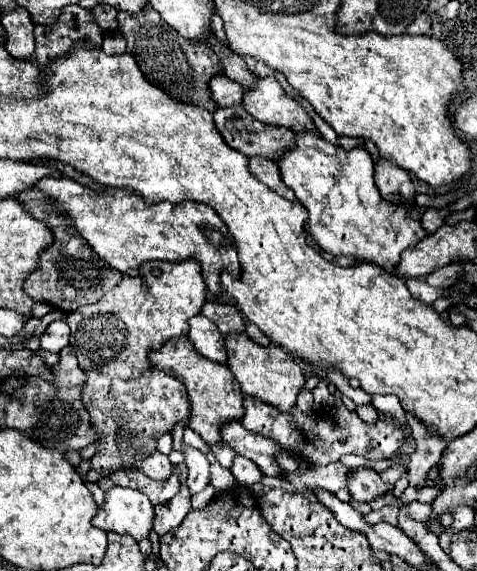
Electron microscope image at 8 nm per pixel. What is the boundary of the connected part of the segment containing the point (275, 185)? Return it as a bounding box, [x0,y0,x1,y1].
[249,157,297,201]

